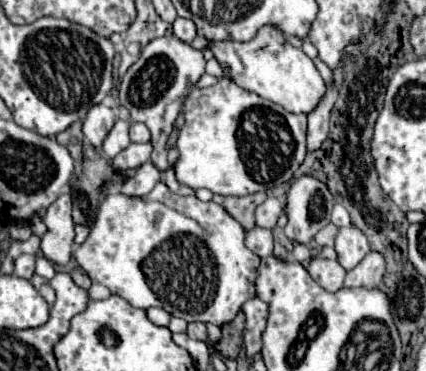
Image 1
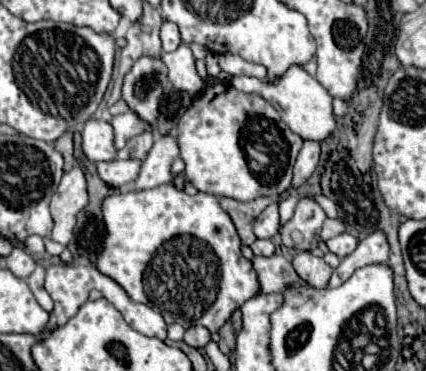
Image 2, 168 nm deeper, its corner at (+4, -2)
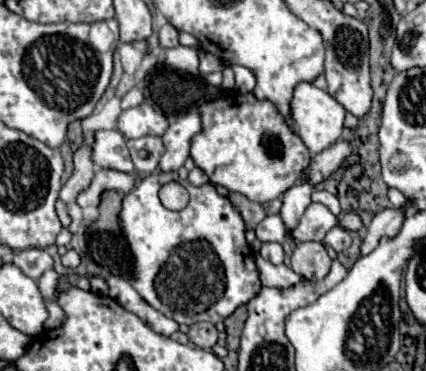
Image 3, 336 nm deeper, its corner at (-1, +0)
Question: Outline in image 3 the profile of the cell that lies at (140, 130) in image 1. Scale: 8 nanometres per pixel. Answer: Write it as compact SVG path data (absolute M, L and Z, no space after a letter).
M144 136L128 140L128 150L138 172L154 172L158 168L160 156L164 154L164 144L158 136Z

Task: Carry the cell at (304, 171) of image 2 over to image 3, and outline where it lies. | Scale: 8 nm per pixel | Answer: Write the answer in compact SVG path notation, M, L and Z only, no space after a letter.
M298 180L290 190L284 192L284 204L280 210L280 218L288 234L296 228L296 222L300 222L300 216L308 208L310 192L312 192L312 186L306 184L304 180Z

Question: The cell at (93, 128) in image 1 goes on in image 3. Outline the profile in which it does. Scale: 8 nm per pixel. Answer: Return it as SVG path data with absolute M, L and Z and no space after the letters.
M98 130L96 132L92 160L100 168L120 170L126 174L134 172L134 166L132 166L128 148L126 148L126 138L118 130Z

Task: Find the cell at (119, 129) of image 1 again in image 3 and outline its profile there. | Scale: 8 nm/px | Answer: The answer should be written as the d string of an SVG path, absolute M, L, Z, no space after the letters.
M140 104L128 108L118 118L118 130L126 138L142 138L142 136L162 136L168 128L168 120L164 114L156 112L150 104Z

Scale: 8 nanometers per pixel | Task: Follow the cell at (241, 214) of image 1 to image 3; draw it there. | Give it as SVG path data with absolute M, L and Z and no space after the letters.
M234 192L228 198L238 208L238 212L242 214L242 218L246 222L246 228L256 228L258 222L262 222L268 214L278 214L280 206L282 206L280 198L272 200L270 204L258 204L258 202L252 202L252 200L244 198L242 194L234 194Z

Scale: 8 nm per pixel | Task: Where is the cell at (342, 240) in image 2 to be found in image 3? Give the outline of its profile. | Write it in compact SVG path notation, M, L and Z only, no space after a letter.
M334 226L334 228L324 236L324 244L326 244L326 246L332 246L336 252L344 252L346 248L350 248L352 238L350 238L348 230L344 230L344 228L340 228L340 226Z

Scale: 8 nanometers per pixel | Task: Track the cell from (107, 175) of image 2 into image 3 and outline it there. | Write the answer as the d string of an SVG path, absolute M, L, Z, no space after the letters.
M98 170L92 178L92 184L88 186L88 190L82 190L76 198L76 204L80 208L86 208L88 204L98 204L100 196L108 190L118 190L118 192L130 192L134 186L136 176L134 174L124 174L124 172L116 172L116 170Z

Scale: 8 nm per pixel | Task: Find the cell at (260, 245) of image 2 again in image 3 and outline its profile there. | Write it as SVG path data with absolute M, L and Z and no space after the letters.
M270 242L270 244L262 244L260 256L266 258L268 262L272 262L272 264L282 264L284 250L282 250L282 246L278 242Z

